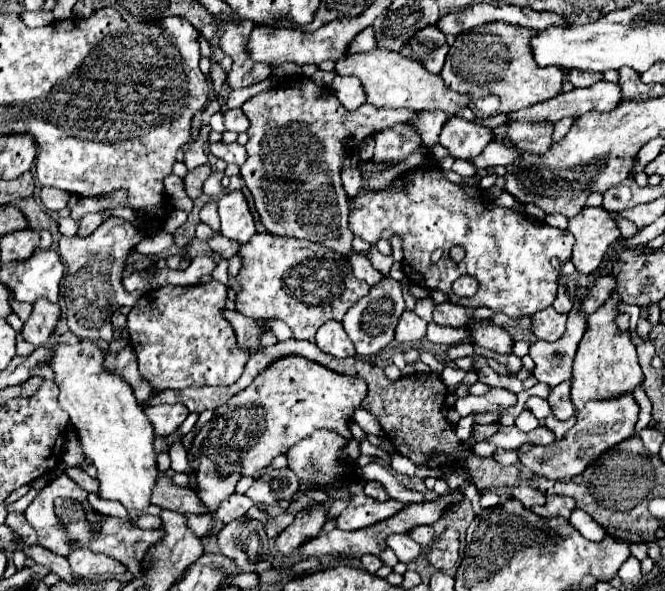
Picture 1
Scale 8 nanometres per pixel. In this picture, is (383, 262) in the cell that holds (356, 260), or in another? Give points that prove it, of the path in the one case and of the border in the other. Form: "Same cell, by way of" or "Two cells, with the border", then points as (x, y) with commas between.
Two cells, with the border (368, 253), (371, 265), (374, 266), (375, 270), (381, 272), (385, 277)

